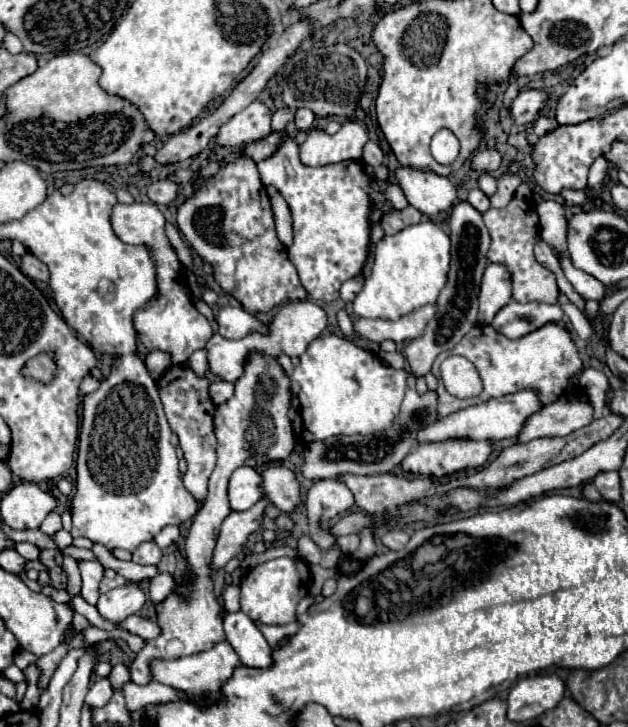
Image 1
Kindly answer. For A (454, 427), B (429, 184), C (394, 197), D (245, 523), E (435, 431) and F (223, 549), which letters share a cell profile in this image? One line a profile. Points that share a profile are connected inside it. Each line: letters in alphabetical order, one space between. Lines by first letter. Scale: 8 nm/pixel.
A E
B
C
D F

